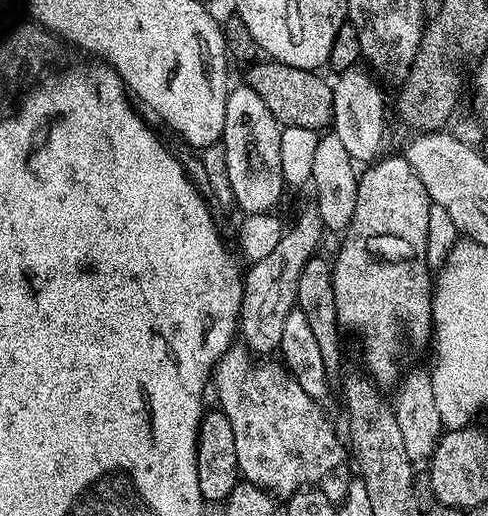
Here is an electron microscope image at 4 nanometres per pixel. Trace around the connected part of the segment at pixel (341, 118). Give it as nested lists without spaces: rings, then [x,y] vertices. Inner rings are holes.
[[[359,66],[339,72],[336,79],[332,83],[332,133],[345,146],[346,153],[350,154],[353,162],[373,162],[381,154],[380,147],[384,137],[384,97],[378,87],[379,82],[365,68]]]

